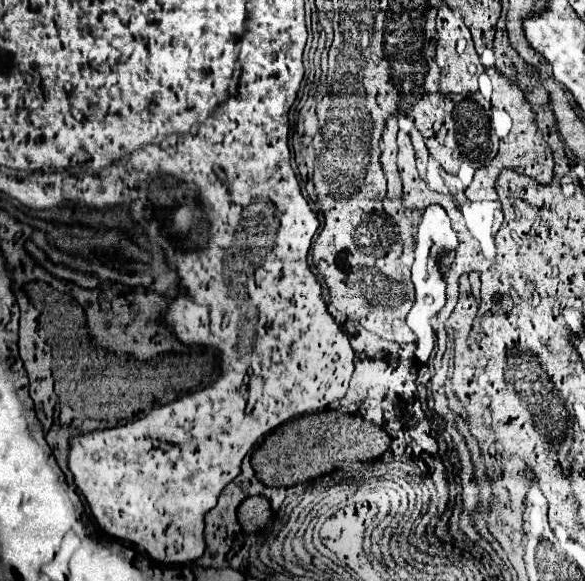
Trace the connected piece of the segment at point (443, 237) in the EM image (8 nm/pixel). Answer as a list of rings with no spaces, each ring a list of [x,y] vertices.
[[[431,204],[425,208],[421,224],[419,224],[419,234],[417,234],[417,246],[415,246],[415,262],[411,268],[411,282],[415,286],[415,302],[413,308],[407,314],[407,326],[417,334],[417,350],[415,350],[415,358],[423,364],[427,362],[433,346],[435,346],[435,334],[433,328],[429,324],[429,318],[433,314],[437,314],[443,304],[445,304],[445,278],[441,276],[439,268],[437,268],[437,254],[439,252],[449,252],[457,248],[457,236],[451,228],[451,220],[447,216],[447,212],[439,206],[439,204]]]

